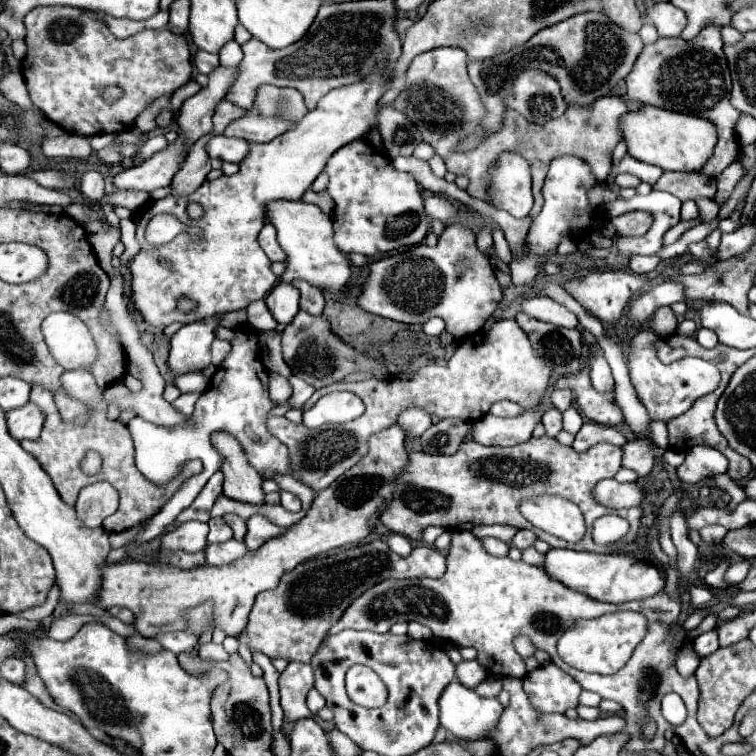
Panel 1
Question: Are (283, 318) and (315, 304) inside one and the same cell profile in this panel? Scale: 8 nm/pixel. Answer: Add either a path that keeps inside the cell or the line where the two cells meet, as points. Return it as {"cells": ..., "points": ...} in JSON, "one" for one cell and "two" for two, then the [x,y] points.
{"cells":"two","points":[[293,283],[294,286],[298,288],[299,293],[301,294],[299,301],[299,310]]}

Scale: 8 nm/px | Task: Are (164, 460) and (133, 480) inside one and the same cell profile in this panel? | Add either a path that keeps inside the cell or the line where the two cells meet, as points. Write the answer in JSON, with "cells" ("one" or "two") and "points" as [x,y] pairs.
{"cells":"two","points":[[135,447],[136,468],[150,482],[158,486],[169,484],[172,480],[175,480],[175,477],[182,473],[185,465],[192,460]]}

